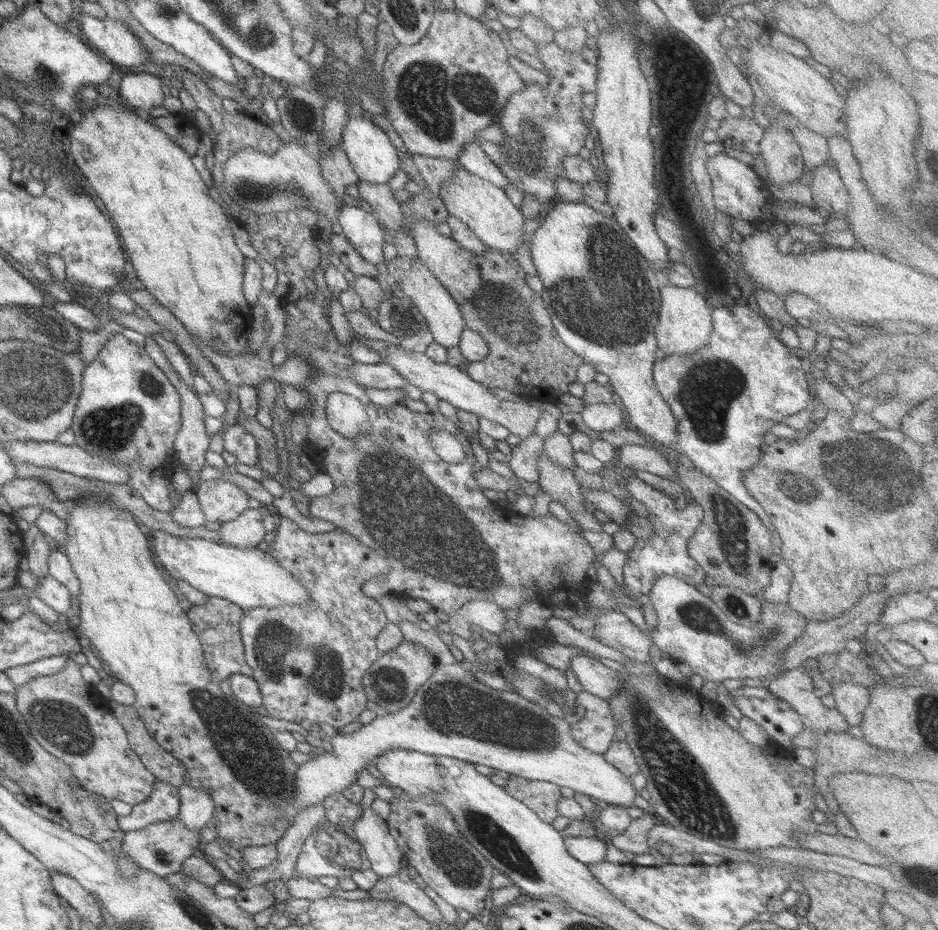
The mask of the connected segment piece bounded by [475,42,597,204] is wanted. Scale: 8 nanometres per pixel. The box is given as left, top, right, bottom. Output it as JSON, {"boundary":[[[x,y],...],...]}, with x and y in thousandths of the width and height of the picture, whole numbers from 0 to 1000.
{"boundary":[[[590,45],[581,48],[570,48],[571,72],[584,84],[581,94],[572,91],[559,91],[558,96],[545,101],[541,114],[534,118],[525,132],[507,144],[506,153],[514,159],[515,166],[521,174],[534,185],[534,189],[544,194],[544,197],[553,204],[558,211],[568,211],[572,215],[586,218],[592,213],[590,196],[600,189],[599,170],[601,168],[615,167],[622,159],[622,151],[627,143],[627,133],[619,129],[620,101],[634,98],[636,75],[634,66],[636,58],[634,54],[627,54],[625,51],[618,54],[617,58],[607,57],[595,52]]]}

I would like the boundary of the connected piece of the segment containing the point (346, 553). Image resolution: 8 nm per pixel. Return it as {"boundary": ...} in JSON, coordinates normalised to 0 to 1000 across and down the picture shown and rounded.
{"boundary":[[[302,556],[284,580],[279,592],[289,597],[297,611],[308,615],[330,643],[325,652],[260,656],[255,668],[260,711],[267,718],[267,728],[274,734],[283,770],[314,778],[325,774],[334,781],[344,776],[357,784],[372,776],[378,777],[381,770],[389,763],[389,757],[394,754],[386,737],[386,726],[398,719],[398,712],[405,705],[400,699],[400,686],[413,670],[402,645],[389,641],[385,630],[393,622],[408,617],[413,605],[364,569],[328,574],[314,561]]]}

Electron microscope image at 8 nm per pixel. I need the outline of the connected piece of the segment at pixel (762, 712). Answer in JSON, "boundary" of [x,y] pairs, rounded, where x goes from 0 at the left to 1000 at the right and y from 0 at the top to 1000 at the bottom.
{"boundary":[[[776,744],[776,753],[790,770],[811,780],[820,795],[846,805],[844,794],[856,785],[852,769],[834,753],[820,746],[816,752],[784,748]]]}

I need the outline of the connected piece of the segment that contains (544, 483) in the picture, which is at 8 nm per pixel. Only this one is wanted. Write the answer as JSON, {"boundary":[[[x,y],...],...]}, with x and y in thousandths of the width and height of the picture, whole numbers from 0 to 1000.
{"boundary":[[[579,486],[572,496],[574,518],[583,534],[597,542],[620,571],[639,573],[641,563],[622,544],[618,523],[609,505],[592,501]]]}

